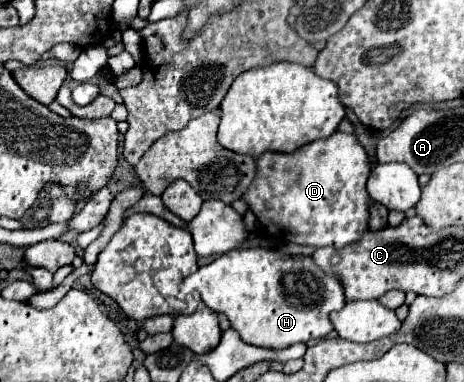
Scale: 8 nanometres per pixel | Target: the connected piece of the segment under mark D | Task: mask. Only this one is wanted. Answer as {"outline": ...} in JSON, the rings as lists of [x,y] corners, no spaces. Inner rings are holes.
{"outline":[[[332,133],[328,139],[320,139],[314,143],[308,143],[294,153],[264,153],[256,159],[258,171],[256,177],[246,191],[244,199],[248,201],[250,209],[260,219],[260,225],[270,233],[272,237],[280,237],[282,241],[292,241],[298,245],[312,245],[312,247],[344,247],[354,241],[368,229],[368,203],[370,195],[366,191],[366,179],[370,175],[368,157],[364,147],[354,139],[354,135],[348,133]]]}

